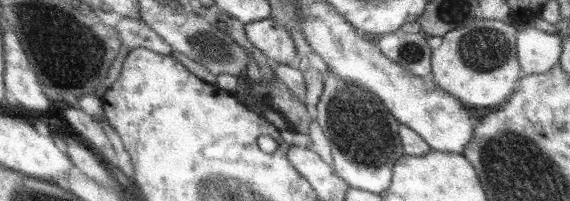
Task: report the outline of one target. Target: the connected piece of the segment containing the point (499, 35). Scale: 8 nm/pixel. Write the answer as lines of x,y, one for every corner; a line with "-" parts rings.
483,19
475,24
446,32
442,44
432,50
432,72
430,77
447,92
465,101
470,107
485,106
499,108
523,79
523,69
517,62
519,50
516,48
517,30
505,21

